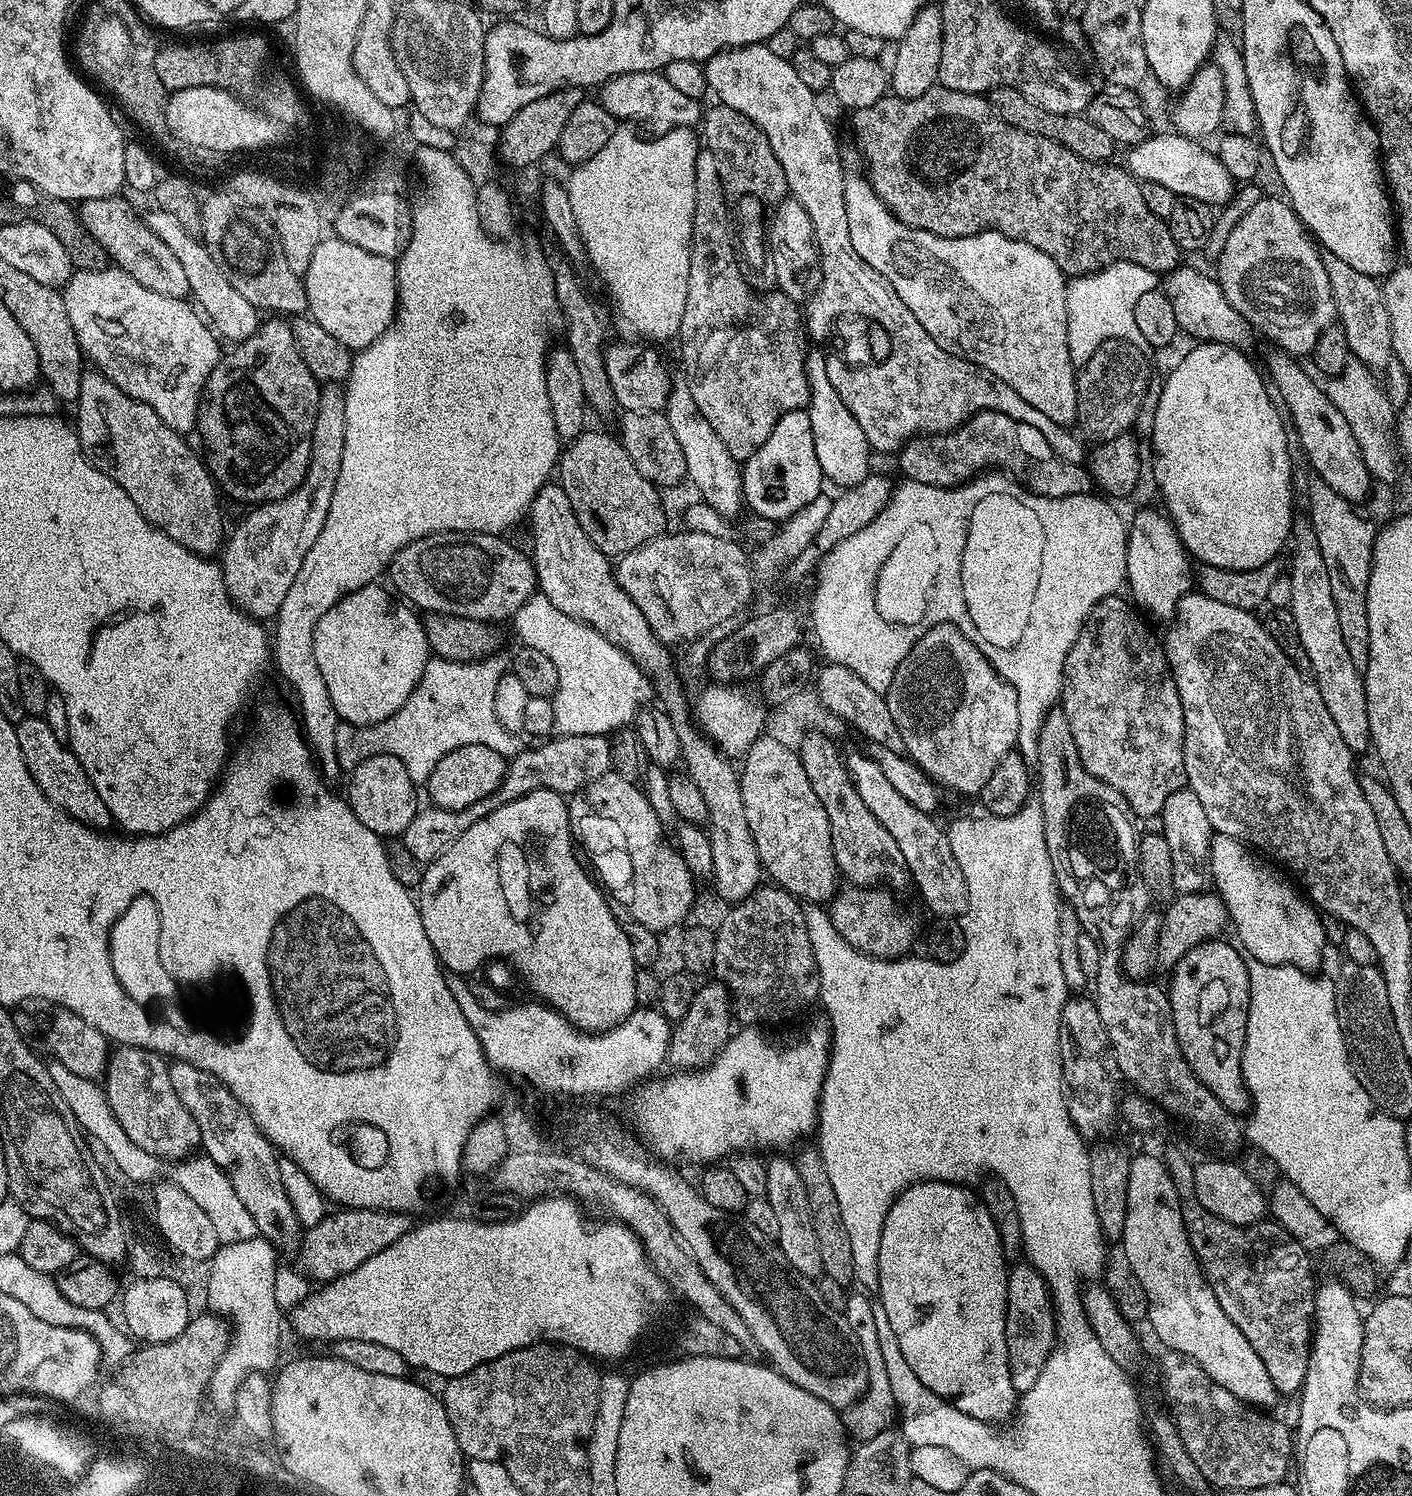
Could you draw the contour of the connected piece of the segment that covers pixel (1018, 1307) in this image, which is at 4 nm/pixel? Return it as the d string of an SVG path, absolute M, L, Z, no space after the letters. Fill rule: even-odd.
M1027 1262L1013 1263L1008 1274L1008 1305L1006 1306L1006 1350L1010 1358L1010 1382L1014 1382L1014 1390L1023 1394L1038 1382L1038 1374L1042 1374L1042 1366L1046 1366L1046 1358L1050 1358L1052 1347L1056 1341L1056 1309L1052 1306L1052 1294L1049 1292L1042 1274L1036 1267Z

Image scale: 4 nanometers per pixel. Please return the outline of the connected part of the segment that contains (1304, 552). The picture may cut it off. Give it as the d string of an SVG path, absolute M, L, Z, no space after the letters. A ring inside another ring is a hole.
M1297 515L1293 519L1290 544L1291 547L1296 547L1292 552L1290 573L1291 610L1294 622L1298 622L1302 646L1306 646L1306 658L1310 658L1312 663L1311 679L1322 694L1322 702L1326 702L1326 710L1330 710L1330 718L1334 718L1334 726L1338 726L1338 734L1342 734L1346 746L1350 746L1354 754L1369 751L1372 735L1370 718L1366 714L1364 677L1362 670L1354 666L1350 650L1346 650L1346 638L1342 638L1342 626L1338 610L1334 606L1334 594L1330 590L1330 573L1326 570L1326 558L1322 558L1318 538L1307 515Z

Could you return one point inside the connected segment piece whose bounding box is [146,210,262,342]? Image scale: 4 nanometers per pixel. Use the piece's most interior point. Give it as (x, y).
(226, 311)

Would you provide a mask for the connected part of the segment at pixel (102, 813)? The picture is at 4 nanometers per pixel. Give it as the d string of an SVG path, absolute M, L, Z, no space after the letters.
M26 714L22 719L15 721L15 726L18 746L22 746L22 758L26 762L26 770L30 770L34 782L38 782L45 798L55 808L59 808L67 816L82 822L88 828L111 829L114 824L112 813L106 810L98 790L94 790L94 782L86 778L86 770L82 770L71 747L65 741L54 738L54 730L50 730L44 717Z

